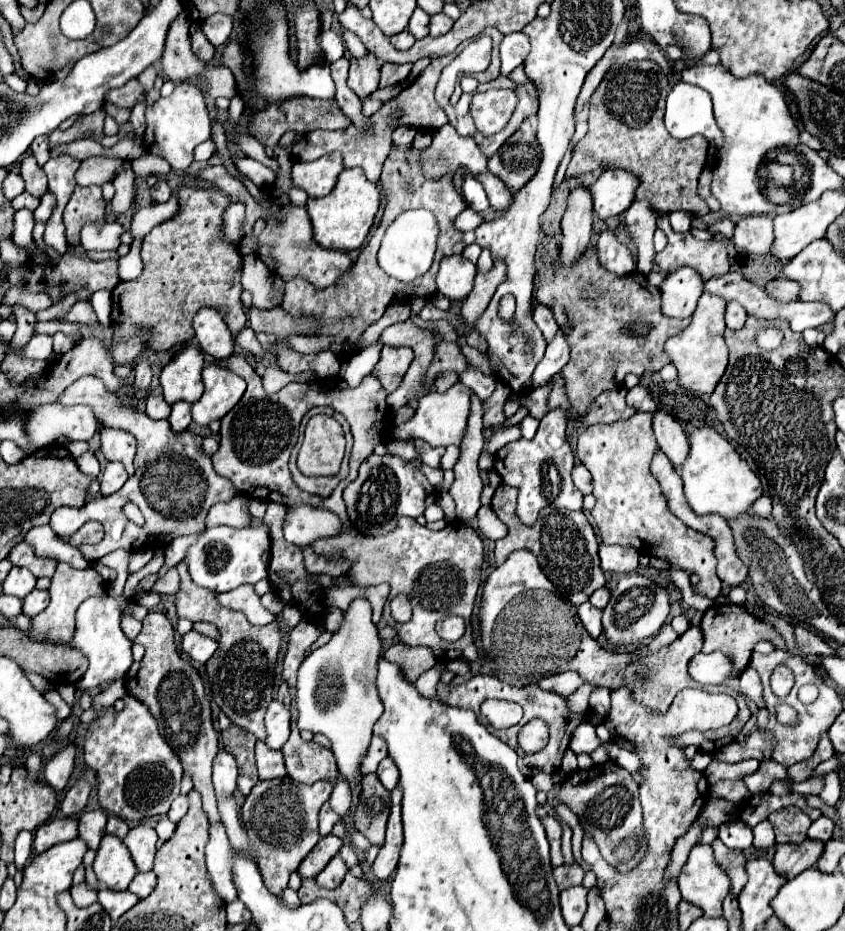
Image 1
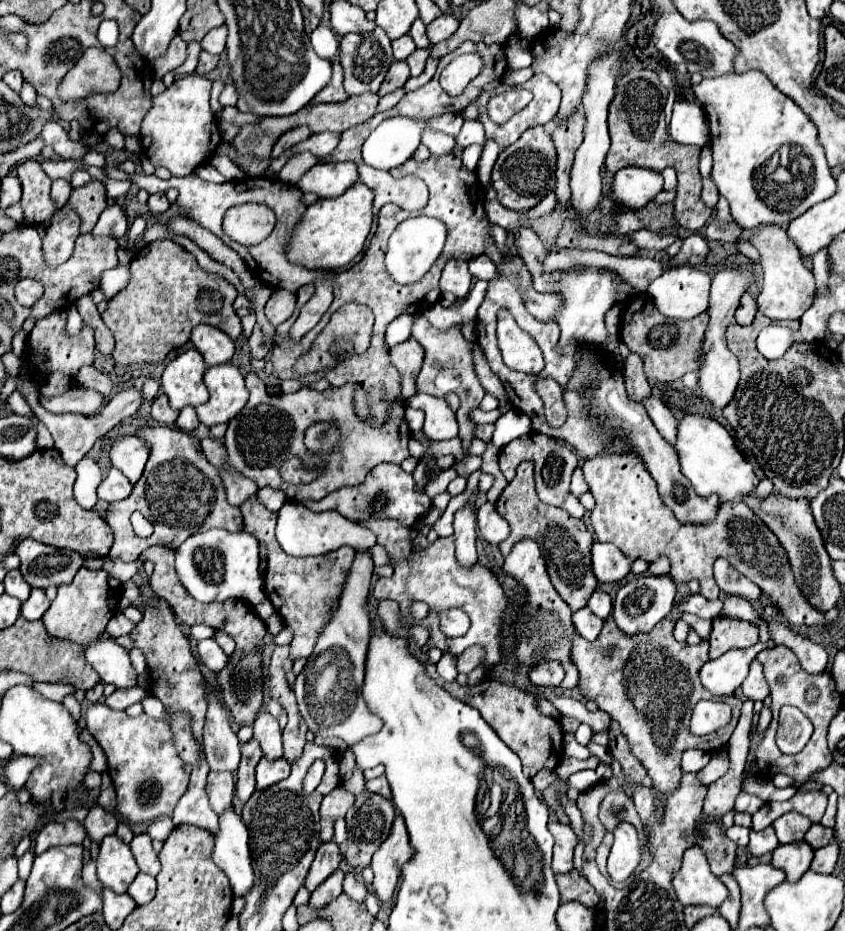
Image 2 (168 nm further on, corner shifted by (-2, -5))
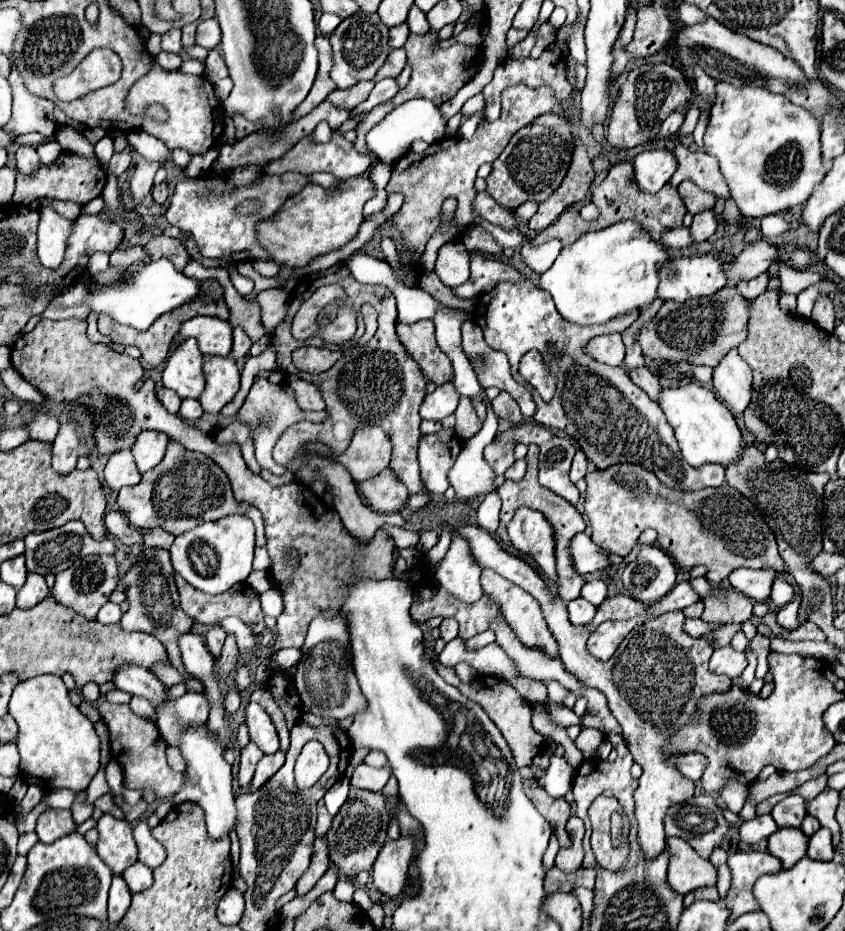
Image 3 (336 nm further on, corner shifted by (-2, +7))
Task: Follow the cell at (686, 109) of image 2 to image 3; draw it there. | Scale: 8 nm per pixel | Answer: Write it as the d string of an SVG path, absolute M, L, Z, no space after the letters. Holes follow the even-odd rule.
M681 110L673 112L667 120L663 120L663 124L661 124L661 128L659 128L659 136L657 136L657 138L659 138L659 140L663 140L663 138L673 136L673 134L681 128L683 120L685 120L685 116L683 116L683 112L681 112Z

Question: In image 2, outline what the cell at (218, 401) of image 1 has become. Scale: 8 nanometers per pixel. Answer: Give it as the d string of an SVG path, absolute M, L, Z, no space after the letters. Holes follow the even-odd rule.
M211 366L205 372L203 380L209 388L211 398L205 404L197 406L197 414L199 420L209 428L221 422L229 422L249 400L249 390L237 366Z

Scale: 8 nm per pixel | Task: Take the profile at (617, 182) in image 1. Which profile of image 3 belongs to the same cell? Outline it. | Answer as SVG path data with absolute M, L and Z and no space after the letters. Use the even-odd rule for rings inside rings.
M647 150L635 156L635 178L641 190L659 192L675 174L677 160L671 150Z

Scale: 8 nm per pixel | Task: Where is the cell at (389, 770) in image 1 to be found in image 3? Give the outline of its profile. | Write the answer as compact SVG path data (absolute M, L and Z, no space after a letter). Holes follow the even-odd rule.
M359 764L351 776L351 786L355 788L363 788L363 790L371 790L371 792L379 792L383 790L383 786L387 784L391 774L391 768L371 768L367 764Z

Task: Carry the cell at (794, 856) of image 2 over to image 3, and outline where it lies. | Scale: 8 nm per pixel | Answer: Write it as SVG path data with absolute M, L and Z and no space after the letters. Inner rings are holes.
M781 828L769 836L769 852L777 856L783 868L795 866L807 852L809 838L799 828Z

